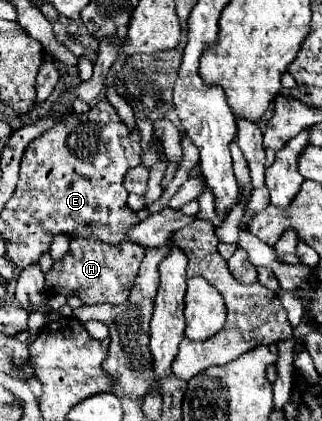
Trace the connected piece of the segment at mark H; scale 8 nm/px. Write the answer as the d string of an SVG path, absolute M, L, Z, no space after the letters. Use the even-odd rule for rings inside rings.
M73 238L69 252L45 274L47 294L79 296L85 304L121 304L127 300L145 249L132 242L107 244L94 238Z

